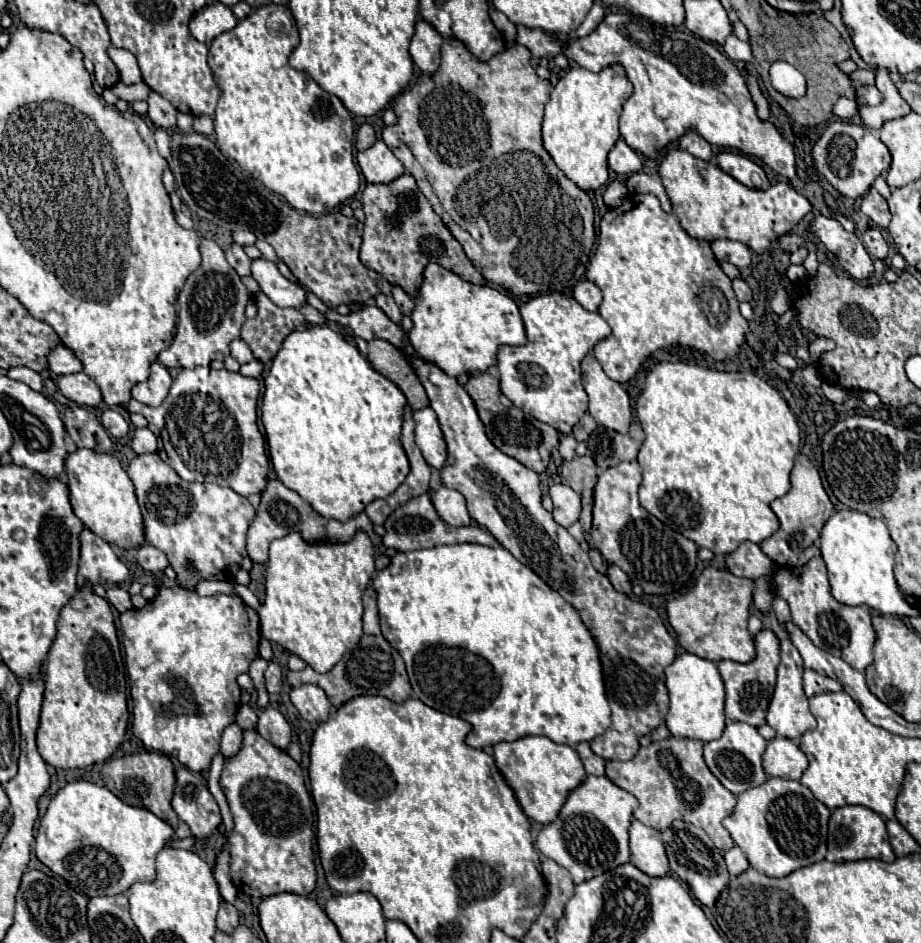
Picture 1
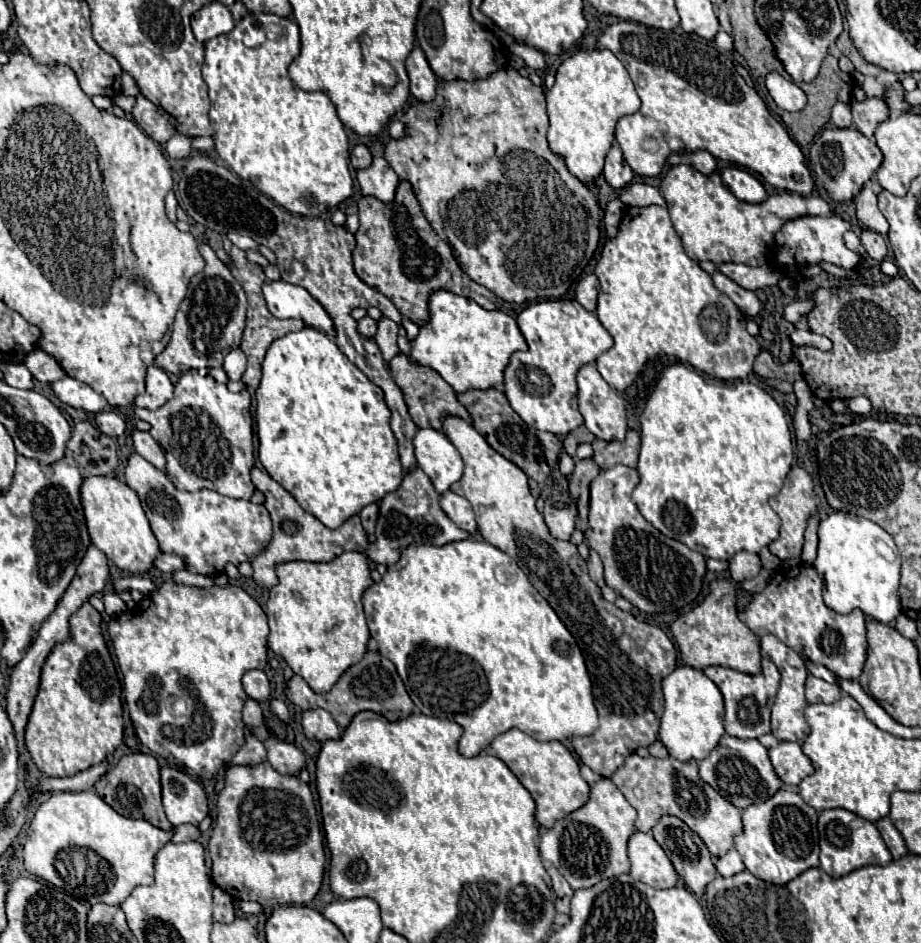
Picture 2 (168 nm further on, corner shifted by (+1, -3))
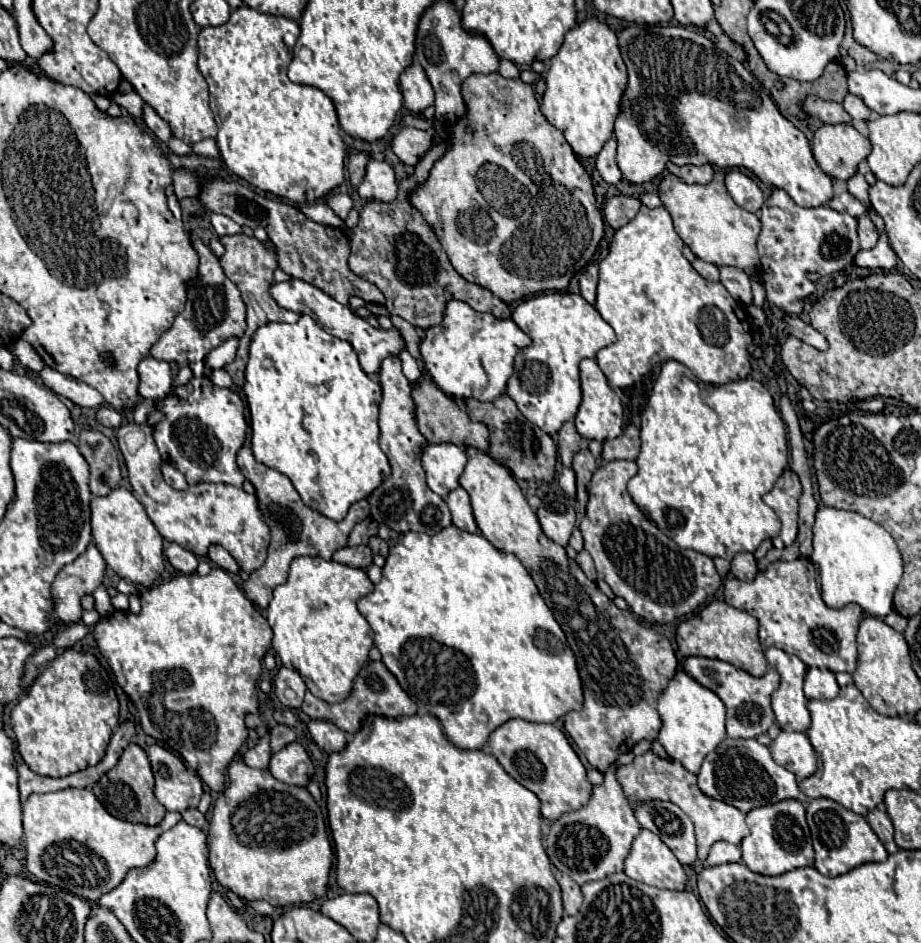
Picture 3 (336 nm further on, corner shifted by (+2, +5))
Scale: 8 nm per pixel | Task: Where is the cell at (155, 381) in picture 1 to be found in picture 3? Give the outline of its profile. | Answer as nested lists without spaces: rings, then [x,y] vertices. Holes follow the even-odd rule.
[[[145,356],[139,362],[139,394],[143,398],[159,398],[163,400],[165,396],[171,394],[171,384],[173,384],[173,374],[169,362],[155,360],[153,356]]]

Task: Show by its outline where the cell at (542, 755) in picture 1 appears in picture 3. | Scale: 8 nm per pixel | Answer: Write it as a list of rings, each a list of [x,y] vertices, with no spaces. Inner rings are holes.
[[[521,718],[507,720],[505,724],[501,724],[489,736],[489,748],[491,748],[491,754],[499,760],[499,764],[505,768],[505,772],[511,778],[515,778],[521,786],[525,786],[533,794],[537,794],[537,798],[541,800],[541,814],[547,820],[553,822],[553,820],[561,818],[565,812],[573,812],[577,808],[583,808],[589,802],[591,784],[585,780],[587,778],[585,776],[585,766],[581,764],[579,756],[571,748],[565,734],[555,724],[533,724],[533,722],[527,722],[527,720],[521,720]]]

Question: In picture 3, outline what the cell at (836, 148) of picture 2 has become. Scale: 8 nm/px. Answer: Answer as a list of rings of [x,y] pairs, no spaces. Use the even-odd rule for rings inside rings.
[[[827,124],[815,132],[811,150],[825,174],[835,180],[849,180],[857,172],[857,164],[871,152],[871,144],[853,124]]]

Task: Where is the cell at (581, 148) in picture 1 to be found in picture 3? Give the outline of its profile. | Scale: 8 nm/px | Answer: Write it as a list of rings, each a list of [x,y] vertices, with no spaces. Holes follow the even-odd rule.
[[[595,16],[565,34],[565,42],[545,76],[547,90],[541,100],[545,118],[563,132],[573,152],[583,158],[597,156],[605,140],[613,134],[613,124],[619,114],[619,102],[627,86],[627,68],[619,52],[617,34]]]

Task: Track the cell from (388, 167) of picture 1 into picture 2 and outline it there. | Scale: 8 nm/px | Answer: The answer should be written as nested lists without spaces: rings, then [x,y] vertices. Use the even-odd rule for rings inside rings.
[[[382,156],[374,158],[370,168],[360,168],[356,178],[364,196],[376,196],[382,202],[394,200],[394,192],[400,182],[398,174]]]

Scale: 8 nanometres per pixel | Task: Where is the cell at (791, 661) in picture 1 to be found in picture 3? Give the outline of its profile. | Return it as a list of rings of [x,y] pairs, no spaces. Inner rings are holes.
[[[779,648],[765,650],[767,662],[781,676],[781,686],[773,692],[773,712],[781,730],[807,732],[811,716],[807,710],[807,698],[803,694],[803,680],[807,666],[793,654],[787,654]]]

